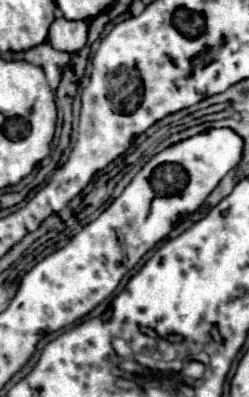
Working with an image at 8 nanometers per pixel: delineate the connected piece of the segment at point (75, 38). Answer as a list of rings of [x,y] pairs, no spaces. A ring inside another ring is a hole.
[[[57,18],[51,28],[49,28],[49,38],[51,46],[55,50],[63,52],[77,52],[87,44],[87,22],[85,20],[67,20],[67,18]]]

